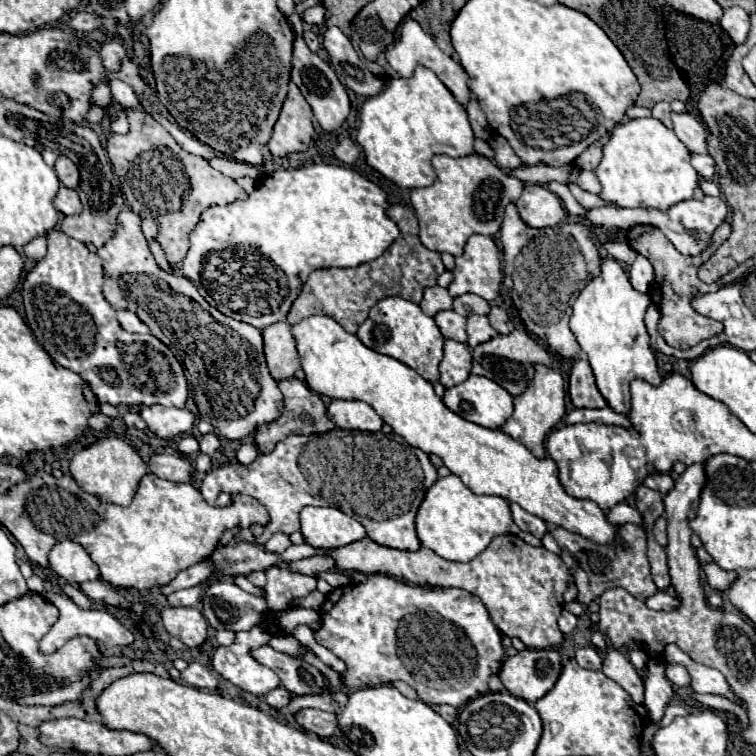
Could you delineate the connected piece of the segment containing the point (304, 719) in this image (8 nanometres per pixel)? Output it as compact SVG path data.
M304 708L304 710L296 712L294 718L296 718L296 722L298 722L306 732L318 734L320 738L332 736L334 728L338 726L336 714L324 712L324 710L314 710L314 708Z

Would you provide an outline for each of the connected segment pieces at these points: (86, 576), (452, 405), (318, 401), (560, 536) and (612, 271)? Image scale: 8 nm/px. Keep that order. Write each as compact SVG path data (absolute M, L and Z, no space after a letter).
M72 540L56 544L50 550L48 560L50 568L70 584L82 584L100 578L98 564L88 556L88 552L80 544Z
M476 374L448 388L444 404L462 418L486 428L502 428L512 414L512 394L494 380Z
M288 378L288 380L280 382L278 386L284 394L284 410L276 422L270 422L270 424L264 424L258 428L254 442L260 452L270 452L278 442L288 438L290 434L320 434L320 432L328 432L334 428L334 424L326 416L326 408L324 408L322 398L316 392L312 392L302 380Z
M622 524L620 526L620 536L628 542L628 548L620 548L620 546L596 546L592 542L588 542L586 538L580 538L578 534L572 534L564 528L552 528L550 534L556 538L556 542L562 548L562 560L568 554L570 558L568 568L570 568L570 560L576 566L576 572L572 572L574 576L574 584L578 588L578 602L580 604L590 604L592 600L596 600L604 590L612 588L612 586L620 586L624 590L628 590L632 596L646 600L652 594L658 592L652 574L650 574L650 562L646 558L646 532L642 526L636 524Z
M614 258L600 260L600 274L594 276L578 294L572 306L570 330L574 332L580 348L590 360L596 376L596 386L606 398L608 406L616 412L628 414L630 410L630 380L644 378L652 384L660 382L654 352L650 350L650 334L644 326L644 314L650 306L648 294L632 288L624 268Z

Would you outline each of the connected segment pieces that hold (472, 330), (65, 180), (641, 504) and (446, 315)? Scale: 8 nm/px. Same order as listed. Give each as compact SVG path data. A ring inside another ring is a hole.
M478 314L468 316L468 344L470 344L470 348L476 348L478 344L488 342L494 336L498 336L498 332L490 326L486 316L478 316Z
M58 156L56 164L54 164L54 170L60 178L60 182L66 186L66 188L76 188L80 184L80 174L78 174L78 168L76 164L66 158L66 156Z
M640 484L638 490L636 490L636 508L642 514L646 528L650 528L652 522L664 514L662 494L656 492L656 490L650 490L644 484Z
M442 310L434 316L444 338L456 338L458 342L466 342L466 318L454 310Z

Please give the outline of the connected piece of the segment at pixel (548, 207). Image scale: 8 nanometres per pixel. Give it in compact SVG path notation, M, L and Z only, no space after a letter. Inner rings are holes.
M542 184L524 186L522 196L516 200L516 210L530 228L556 226L566 216L560 198Z

